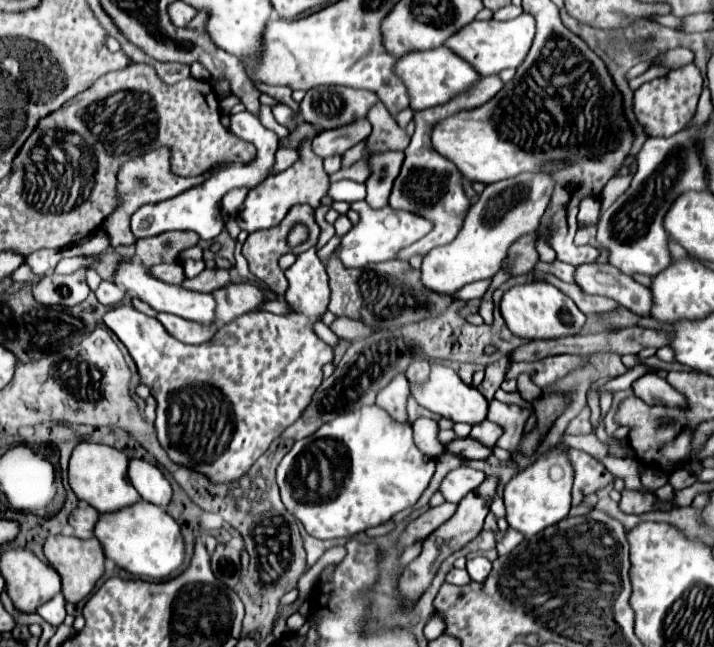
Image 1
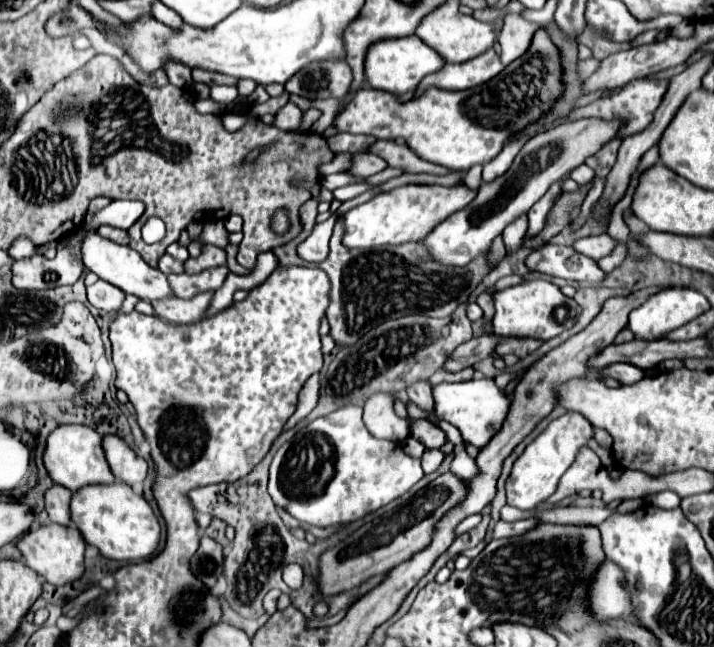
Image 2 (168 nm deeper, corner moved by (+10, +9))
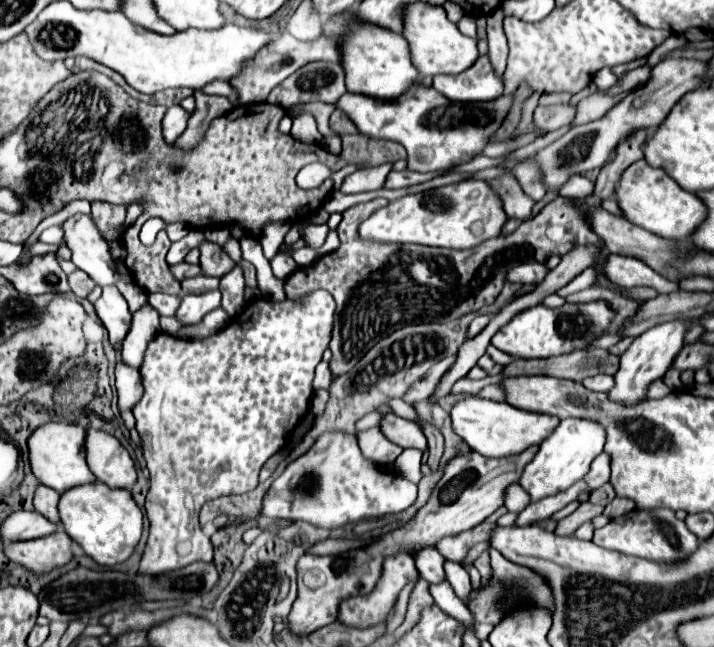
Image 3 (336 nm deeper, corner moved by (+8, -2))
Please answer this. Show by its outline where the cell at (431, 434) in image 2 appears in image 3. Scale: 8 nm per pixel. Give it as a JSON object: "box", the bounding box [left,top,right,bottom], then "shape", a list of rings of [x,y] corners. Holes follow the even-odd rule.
{"box":[382,414,428,452],"shape":[[[388,414],[382,420],[382,428],[384,428],[384,434],[390,440],[394,440],[396,444],[400,444],[402,448],[418,448],[422,452],[428,450],[426,436],[424,436],[422,428],[416,422],[404,420],[404,418],[396,416],[396,414]]]}

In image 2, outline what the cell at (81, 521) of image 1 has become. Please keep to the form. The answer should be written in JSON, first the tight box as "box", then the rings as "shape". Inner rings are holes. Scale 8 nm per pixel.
{"box":[44,485,72,525],"shape":[[[52,485],[44,493],[44,505],[50,521],[60,525],[70,525],[70,497],[72,493],[62,485]]]}

